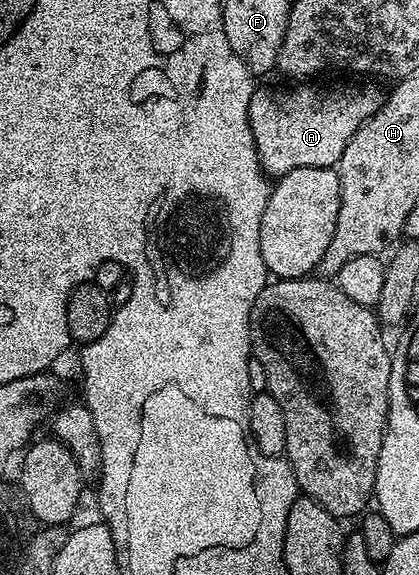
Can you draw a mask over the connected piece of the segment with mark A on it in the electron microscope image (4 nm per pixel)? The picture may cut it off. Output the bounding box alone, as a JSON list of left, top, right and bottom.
[248,87,385,177]

